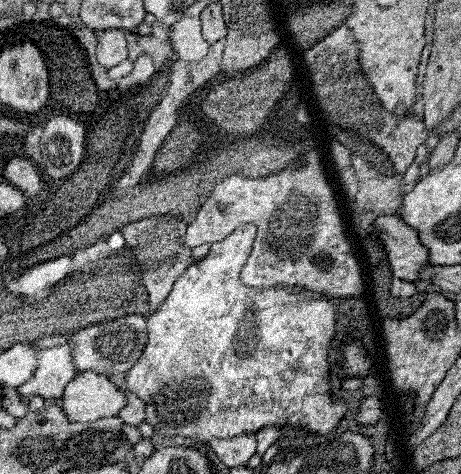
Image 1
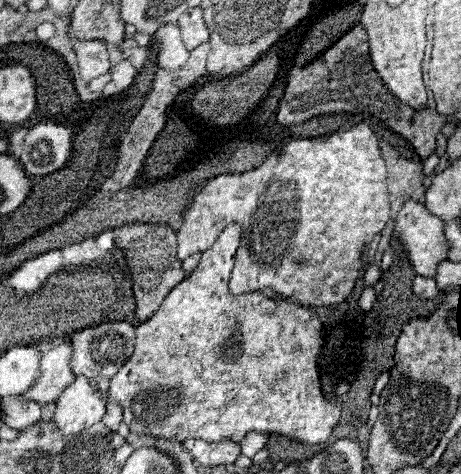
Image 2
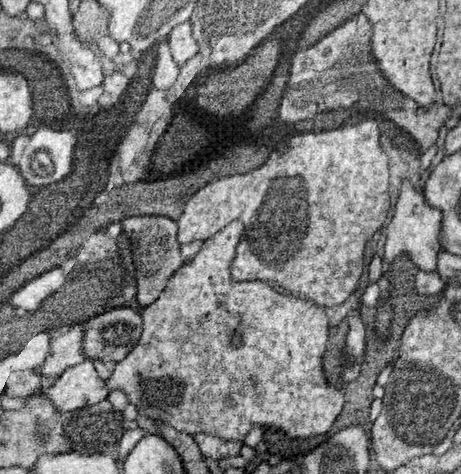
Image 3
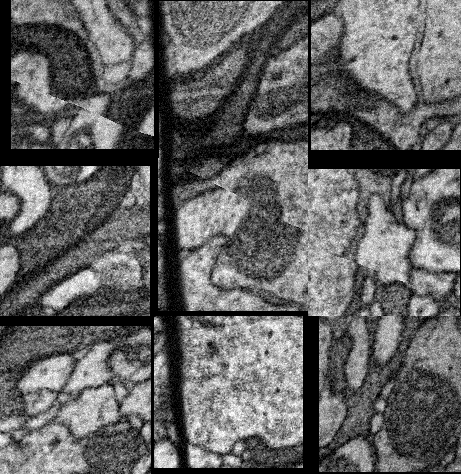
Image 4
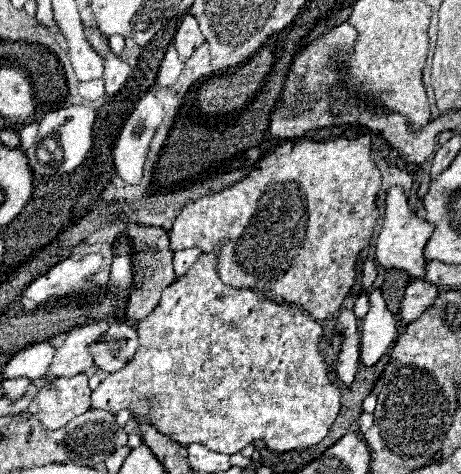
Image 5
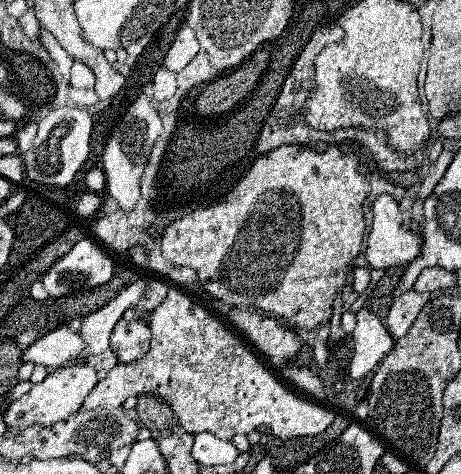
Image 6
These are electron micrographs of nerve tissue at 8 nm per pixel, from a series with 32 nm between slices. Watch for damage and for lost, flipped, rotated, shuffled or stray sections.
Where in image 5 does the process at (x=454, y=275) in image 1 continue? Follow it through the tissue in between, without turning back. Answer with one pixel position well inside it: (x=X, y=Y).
(x=438, y=274)

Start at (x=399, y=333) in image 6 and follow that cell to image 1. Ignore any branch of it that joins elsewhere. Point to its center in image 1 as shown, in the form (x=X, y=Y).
(x=405, y=290)

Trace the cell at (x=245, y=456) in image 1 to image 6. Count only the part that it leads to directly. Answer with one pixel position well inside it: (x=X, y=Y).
(x=208, y=452)

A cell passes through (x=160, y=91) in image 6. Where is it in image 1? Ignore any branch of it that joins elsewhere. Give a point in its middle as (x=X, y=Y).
(x=186, y=39)

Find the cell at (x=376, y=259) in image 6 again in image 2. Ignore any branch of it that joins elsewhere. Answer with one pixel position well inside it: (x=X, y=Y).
(x=418, y=231)

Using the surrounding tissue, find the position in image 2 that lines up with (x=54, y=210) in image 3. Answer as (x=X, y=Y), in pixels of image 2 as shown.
(x=57, y=197)

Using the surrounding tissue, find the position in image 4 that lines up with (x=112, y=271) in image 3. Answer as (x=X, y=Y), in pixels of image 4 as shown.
(x=136, y=289)

